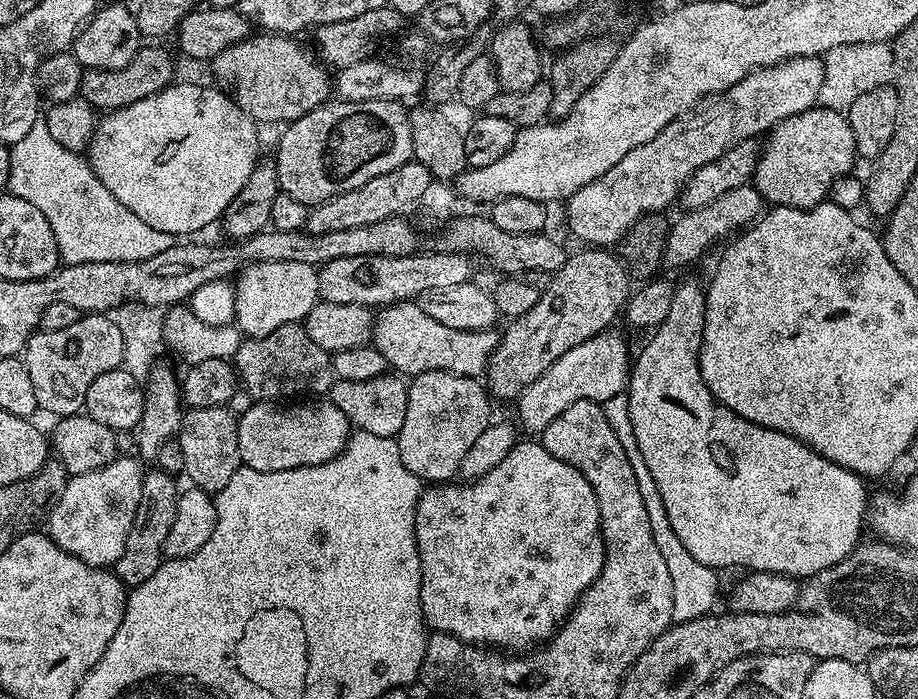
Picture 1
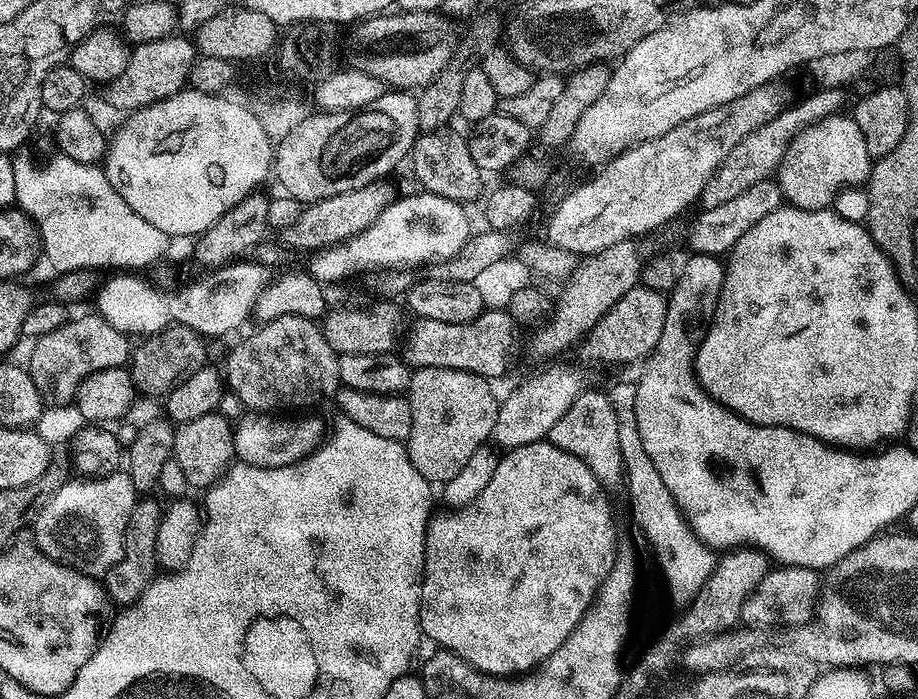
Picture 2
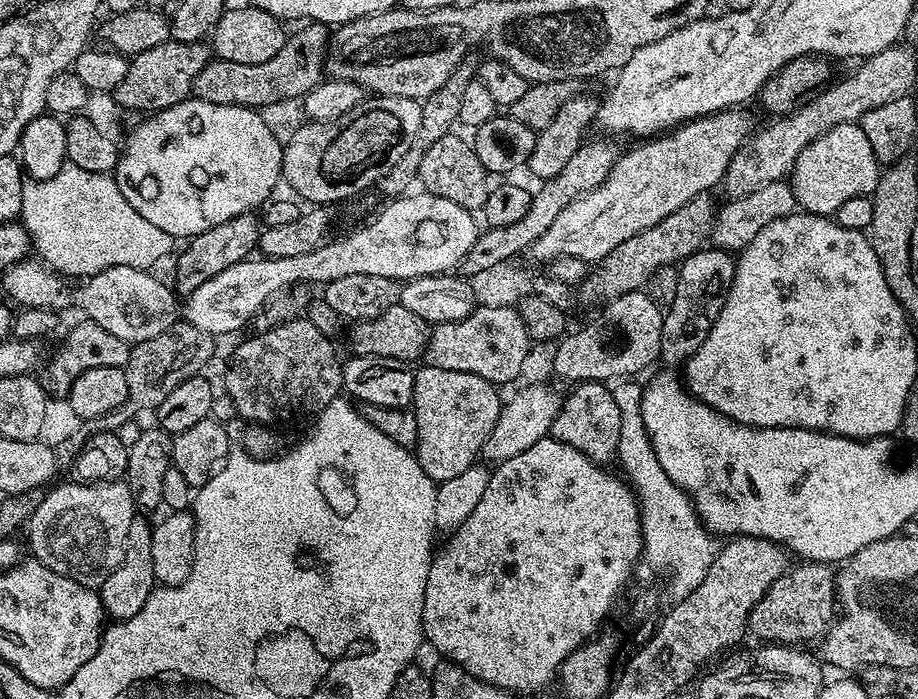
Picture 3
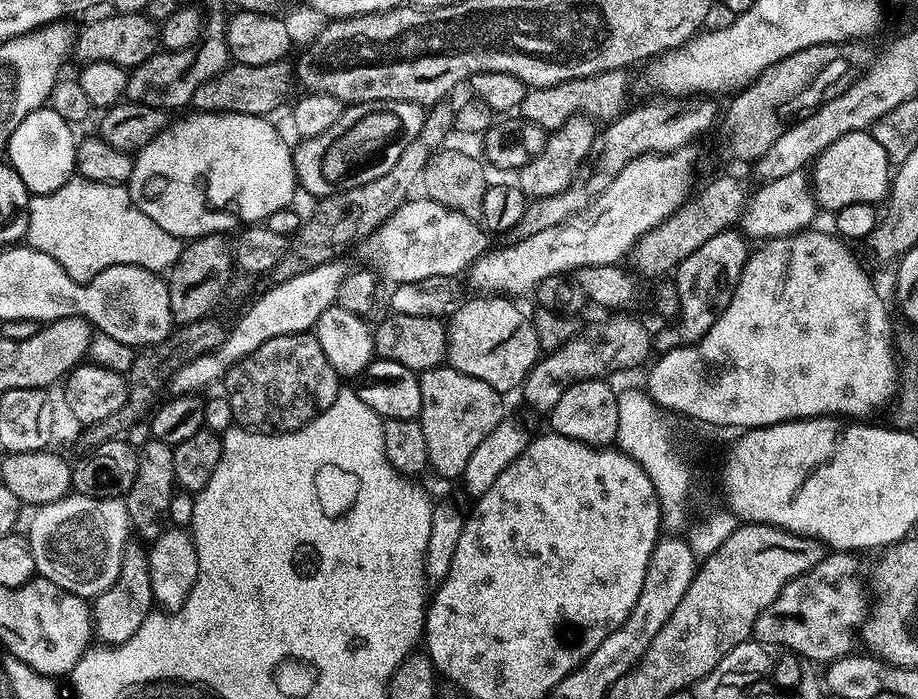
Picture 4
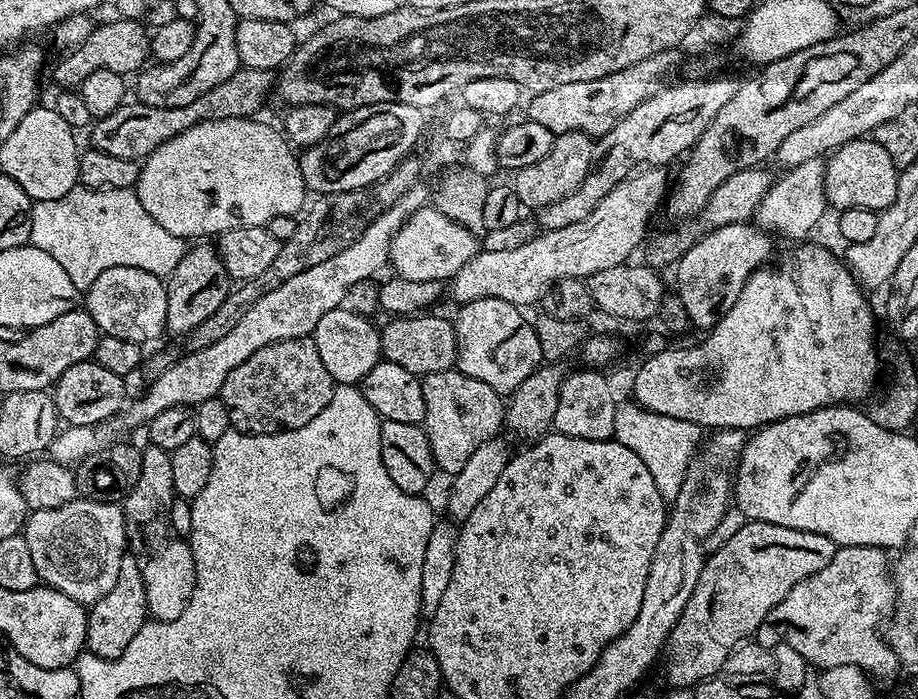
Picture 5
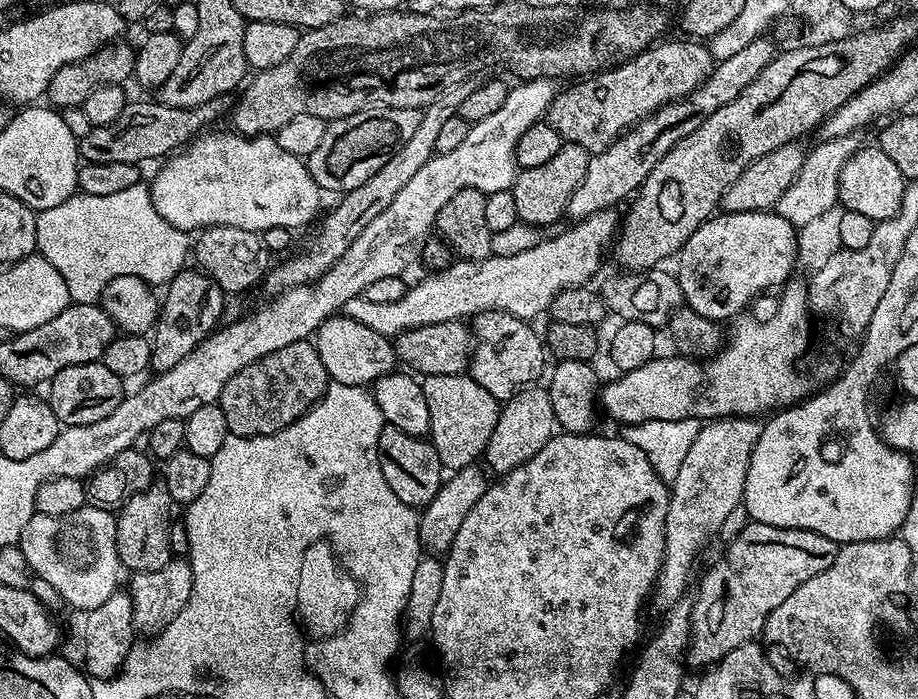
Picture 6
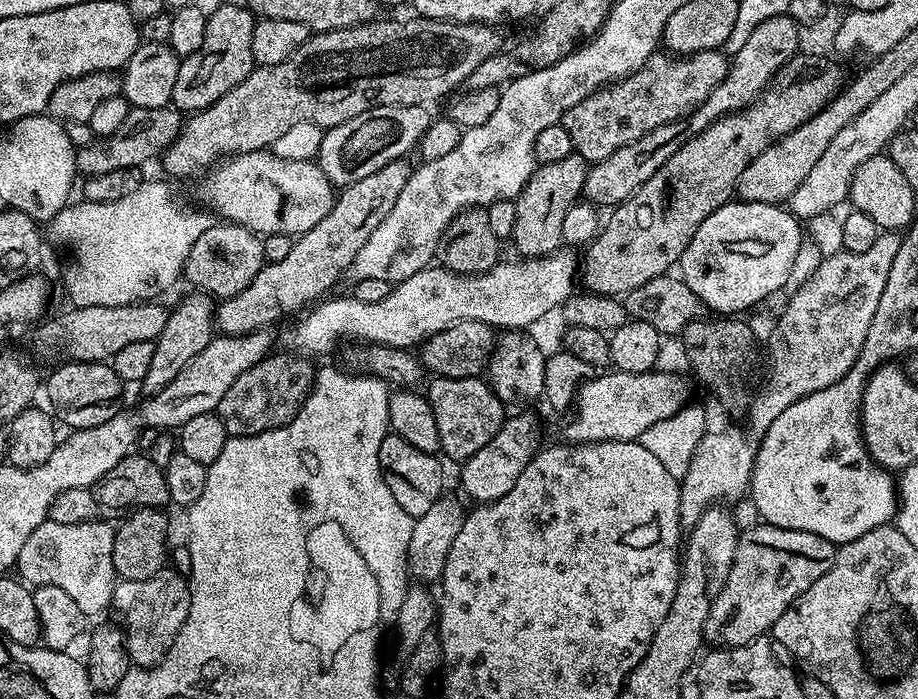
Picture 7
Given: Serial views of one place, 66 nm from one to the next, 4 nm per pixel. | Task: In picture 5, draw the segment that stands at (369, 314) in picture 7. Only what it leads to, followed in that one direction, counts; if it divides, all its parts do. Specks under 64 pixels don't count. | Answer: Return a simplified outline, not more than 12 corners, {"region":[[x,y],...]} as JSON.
{"region":[[645,166],[582,222],[480,250],[455,303],[535,305],[562,278],[625,263],[670,180]]}

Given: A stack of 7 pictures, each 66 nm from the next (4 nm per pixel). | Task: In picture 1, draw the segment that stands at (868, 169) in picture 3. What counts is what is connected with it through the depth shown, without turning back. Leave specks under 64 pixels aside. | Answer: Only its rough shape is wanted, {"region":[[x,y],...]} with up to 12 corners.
{"region":[[821,106],[767,133],[754,186],[813,208],[857,163],[843,111]]}

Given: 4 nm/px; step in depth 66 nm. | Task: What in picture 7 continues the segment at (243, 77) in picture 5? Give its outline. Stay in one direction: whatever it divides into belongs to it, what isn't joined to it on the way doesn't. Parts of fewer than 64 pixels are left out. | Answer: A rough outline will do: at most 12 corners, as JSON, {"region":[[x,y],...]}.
{"region":[[129,107],[76,153],[81,177],[145,167],[178,138],[177,109]]}

